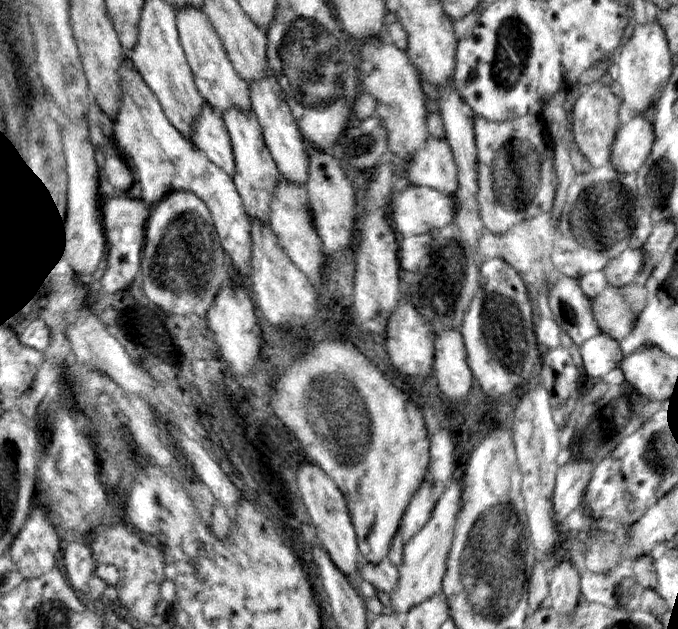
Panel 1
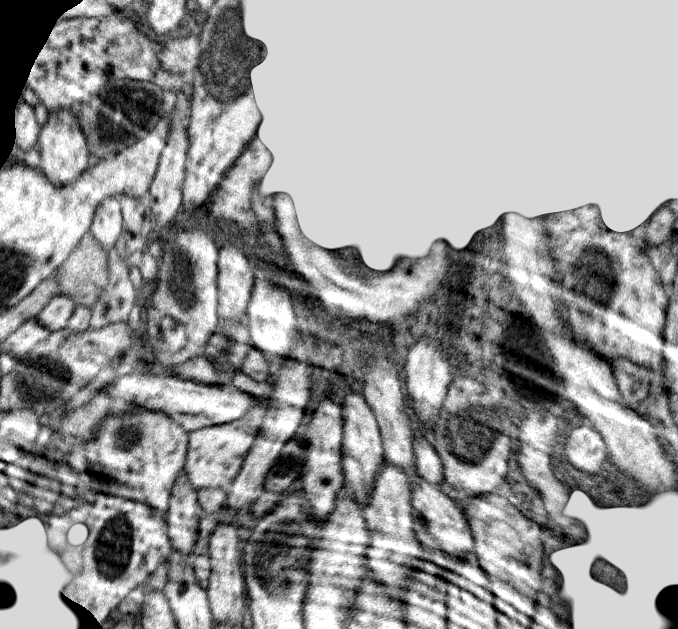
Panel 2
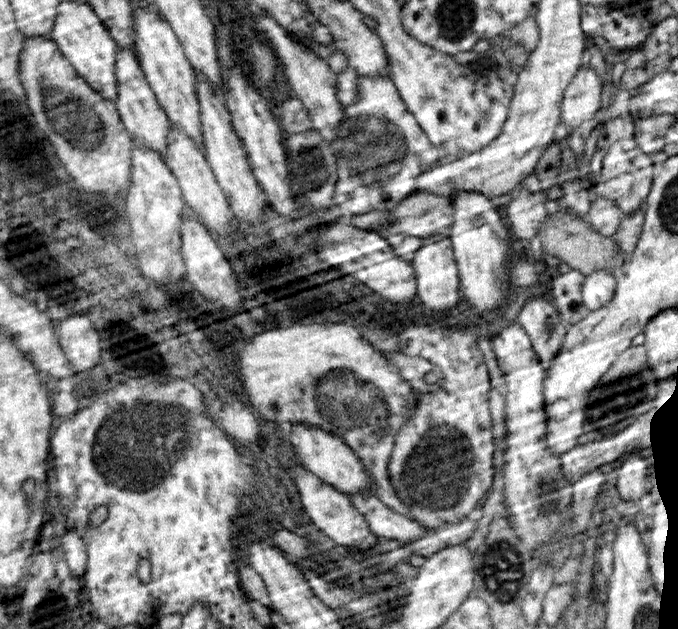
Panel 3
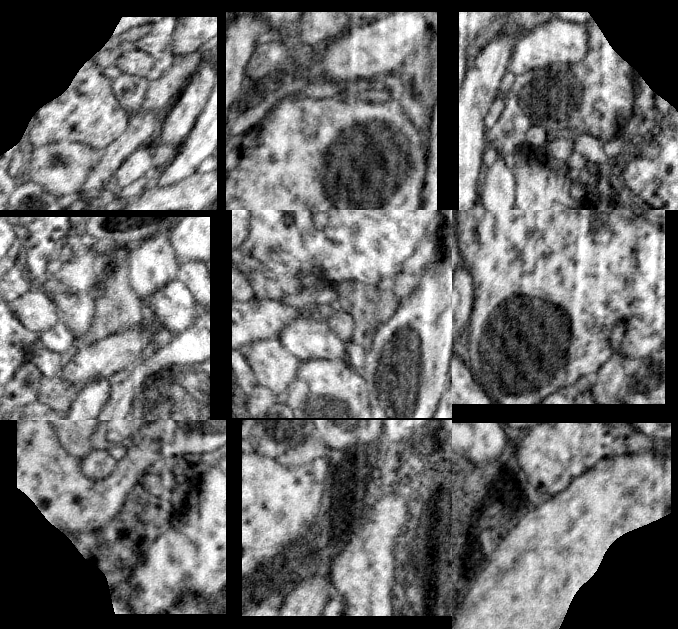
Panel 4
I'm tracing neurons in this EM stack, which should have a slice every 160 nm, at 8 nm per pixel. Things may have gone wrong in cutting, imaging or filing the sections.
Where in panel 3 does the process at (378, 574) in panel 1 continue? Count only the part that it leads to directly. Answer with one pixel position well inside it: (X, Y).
(384, 523)

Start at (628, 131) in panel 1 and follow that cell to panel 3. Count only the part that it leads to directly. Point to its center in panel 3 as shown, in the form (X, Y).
(582, 99)

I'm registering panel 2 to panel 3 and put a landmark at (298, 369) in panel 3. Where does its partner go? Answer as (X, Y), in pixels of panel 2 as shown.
(397, 290)

